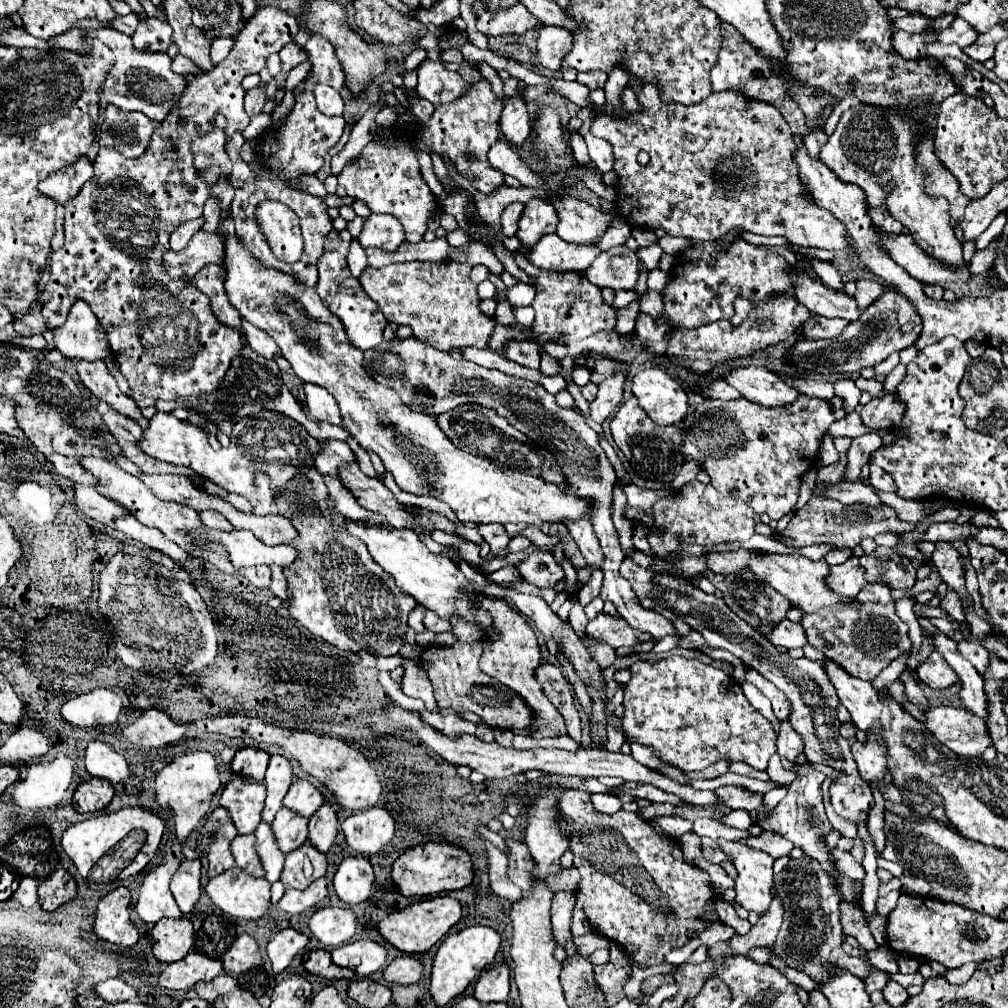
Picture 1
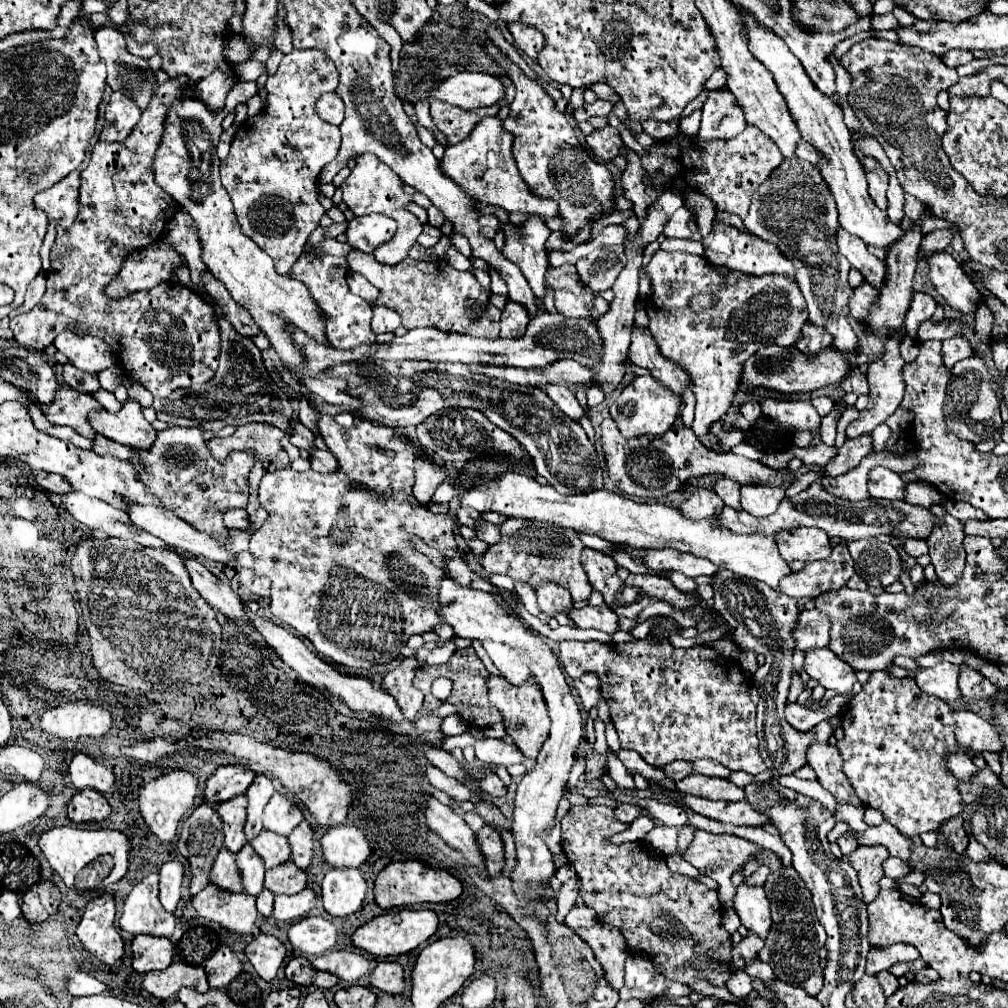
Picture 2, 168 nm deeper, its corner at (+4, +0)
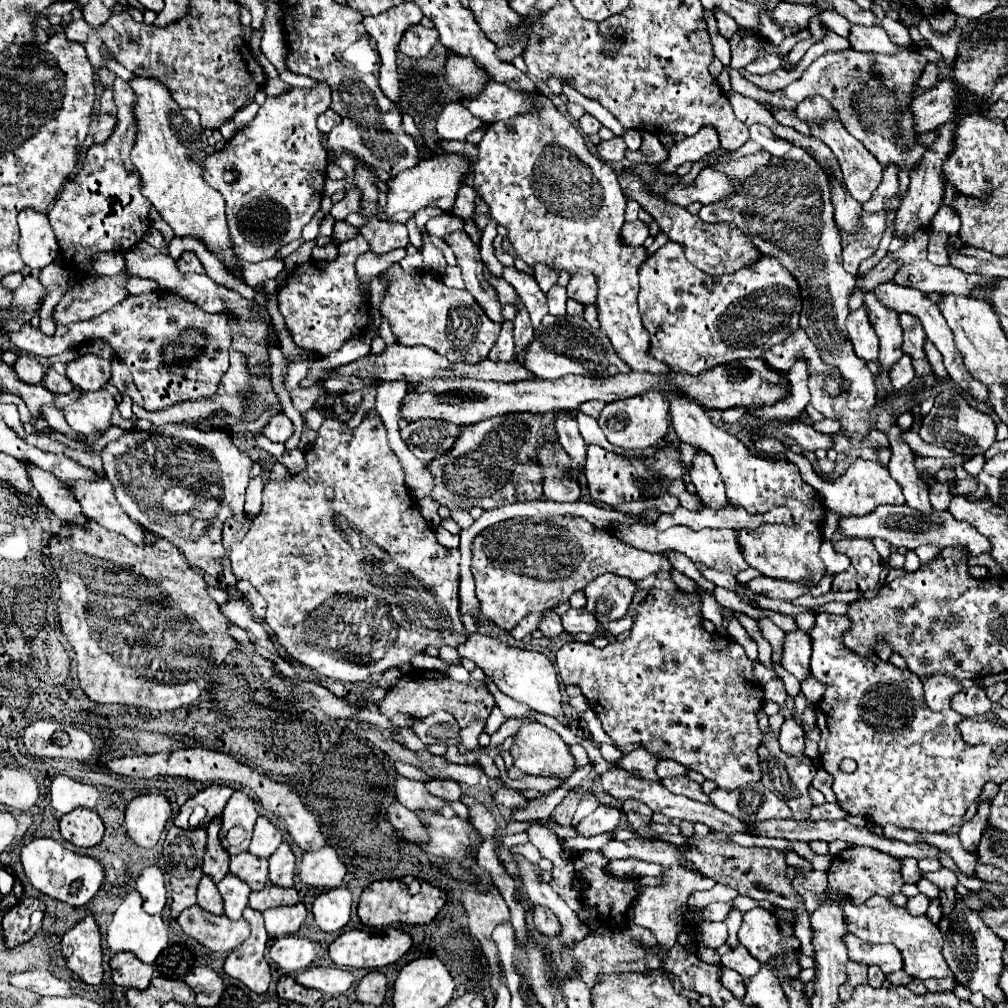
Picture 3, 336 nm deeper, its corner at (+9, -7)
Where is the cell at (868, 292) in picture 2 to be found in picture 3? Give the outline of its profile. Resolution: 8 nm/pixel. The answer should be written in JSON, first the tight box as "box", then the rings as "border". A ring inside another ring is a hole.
{"box":[847,308,879,362],"border":[[[859,308],[849,314],[847,330],[849,330],[849,340],[853,344],[855,354],[865,362],[869,360],[875,362],[879,358],[879,338],[865,316],[865,308]]]}

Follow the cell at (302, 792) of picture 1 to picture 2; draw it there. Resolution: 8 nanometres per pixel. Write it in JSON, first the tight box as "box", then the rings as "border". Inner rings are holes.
{"box":[264,793,304,835],"border":[[[274,793],[264,809],[264,829],[290,835],[290,831],[304,819],[302,809],[290,797]]]}

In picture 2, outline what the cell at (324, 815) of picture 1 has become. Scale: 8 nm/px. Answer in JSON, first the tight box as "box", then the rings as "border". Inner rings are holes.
{"box":[288,819,314,869],"border":[[[304,819],[290,835],[288,835],[290,847],[292,847],[292,855],[290,859],[300,867],[306,869],[312,863],[314,857],[314,829],[312,825]]]}

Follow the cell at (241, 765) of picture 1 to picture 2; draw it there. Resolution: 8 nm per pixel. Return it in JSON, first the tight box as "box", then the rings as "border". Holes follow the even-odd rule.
{"box":[206,765,256,803],"border":[[[222,765],[216,773],[206,781],[206,799],[212,803],[220,803],[232,799],[236,795],[246,793],[252,785],[256,773],[242,765]]]}

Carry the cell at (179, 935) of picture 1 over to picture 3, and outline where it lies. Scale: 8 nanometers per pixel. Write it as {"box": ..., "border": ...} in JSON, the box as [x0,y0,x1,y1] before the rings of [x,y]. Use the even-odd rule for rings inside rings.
{"box":[109,952,155,990],"border":[[[129,952],[115,954],[109,960],[113,982],[121,988],[139,988],[145,990],[155,974],[155,968],[151,964],[141,964],[137,956],[129,956]]]}

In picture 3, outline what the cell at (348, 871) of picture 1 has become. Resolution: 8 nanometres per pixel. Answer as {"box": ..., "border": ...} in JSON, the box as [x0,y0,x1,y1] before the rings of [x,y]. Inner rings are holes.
{"box":[313,888,351,932],"border":[[[333,888],[321,892],[313,902],[315,924],[323,932],[337,932],[347,926],[351,914],[351,892],[345,888]]]}

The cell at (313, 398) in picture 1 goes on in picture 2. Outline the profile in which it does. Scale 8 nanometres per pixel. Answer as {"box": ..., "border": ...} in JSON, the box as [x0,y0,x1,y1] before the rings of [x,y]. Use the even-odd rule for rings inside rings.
{"box":[250,413,456,669],"border":[[[320,413],[318,431],[324,433],[324,441],[336,455],[340,471],[326,477],[302,473],[302,479],[294,479],[294,475],[280,479],[280,471],[266,473],[260,481],[260,503],[268,511],[268,519],[250,537],[250,553],[258,559],[254,571],[272,581],[270,613],[274,619],[308,637],[318,653],[330,657],[338,665],[368,669],[374,663],[392,661],[398,655],[398,647],[406,645],[412,633],[430,631],[436,623],[440,623],[438,615],[434,615],[434,597],[438,597],[438,581],[448,575],[444,569],[434,567],[410,543],[408,535],[414,533],[428,545],[452,555],[452,549],[456,547],[452,533],[454,523],[450,515],[432,513],[412,497],[414,453],[398,441],[394,429],[378,427],[367,421],[359,421],[352,429],[344,429],[334,423],[332,415]],[[380,447],[396,453],[394,463],[388,461]],[[368,489],[390,499],[384,505],[368,499]],[[398,575],[402,579],[416,577],[416,583],[406,583],[398,579]],[[364,583],[376,583],[382,591],[364,591]]]}

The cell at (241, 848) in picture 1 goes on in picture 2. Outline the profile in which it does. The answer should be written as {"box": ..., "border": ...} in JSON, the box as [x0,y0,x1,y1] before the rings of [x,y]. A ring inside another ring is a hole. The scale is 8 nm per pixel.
{"box":[210,847,242,891],"border":[[[226,847],[220,849],[210,873],[210,883],[216,883],[222,889],[230,891],[242,891],[242,873],[238,873],[236,853]]]}

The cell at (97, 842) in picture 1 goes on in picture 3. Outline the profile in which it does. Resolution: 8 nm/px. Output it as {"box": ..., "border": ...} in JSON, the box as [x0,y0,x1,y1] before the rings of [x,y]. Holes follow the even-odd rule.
{"box":[21,838,105,906],"border":[[[37,838],[29,844],[25,844],[21,848],[21,864],[35,890],[47,894],[49,898],[67,902],[71,906],[85,906],[97,894],[97,890],[101,888],[103,878],[105,878],[101,864],[97,860],[75,854],[51,838]],[[73,882],[79,882],[77,892],[71,892]],[[79,894],[83,894],[83,898]]]}

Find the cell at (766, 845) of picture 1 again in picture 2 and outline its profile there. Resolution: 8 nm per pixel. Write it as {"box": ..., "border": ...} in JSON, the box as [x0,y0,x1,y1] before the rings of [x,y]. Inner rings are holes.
{"box":[684,831,762,909],"border":[[[696,831],[690,849],[684,853],[684,859],[686,859],[688,863],[692,863],[694,867],[698,867],[700,873],[704,873],[704,875],[708,875],[710,879],[718,881],[718,885],[720,885],[718,897],[720,897],[720,901],[722,901],[722,907],[730,909],[730,907],[732,907],[734,889],[736,889],[736,887],[730,883],[730,875],[732,875],[740,865],[744,865],[750,857],[754,857],[758,851],[762,851],[762,847],[756,845],[754,841],[742,839],[742,837],[736,837],[736,835],[730,835],[730,833],[716,835],[716,833]]]}

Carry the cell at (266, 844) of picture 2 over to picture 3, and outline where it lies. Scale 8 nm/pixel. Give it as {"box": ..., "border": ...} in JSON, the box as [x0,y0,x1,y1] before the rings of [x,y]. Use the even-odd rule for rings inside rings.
{"box":[229,852,267,892],"border":[[[243,852],[241,856],[231,858],[229,872],[247,882],[249,888],[257,892],[267,882],[267,860],[257,860],[257,856],[249,856],[249,852]]]}

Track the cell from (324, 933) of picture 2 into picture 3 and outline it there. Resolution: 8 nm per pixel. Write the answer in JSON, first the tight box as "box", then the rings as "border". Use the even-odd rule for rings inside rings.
{"box":[269,936,317,974],"border":[[[299,936],[277,938],[269,948],[271,962],[285,974],[295,974],[299,970],[309,968],[315,956],[317,956],[317,944]]]}

